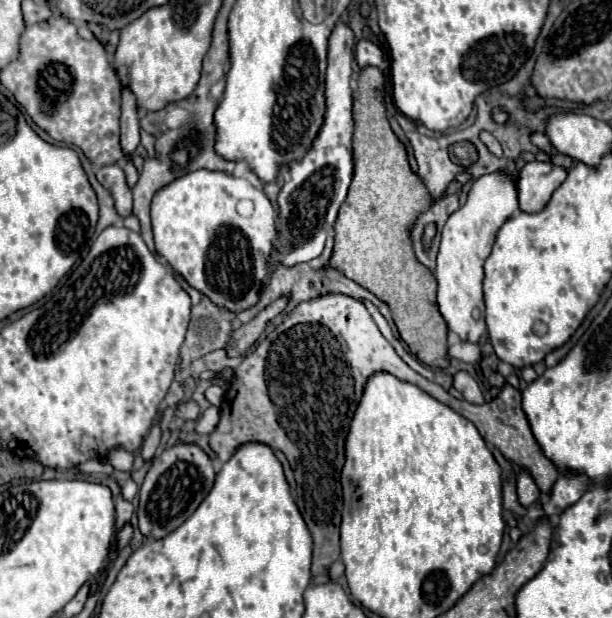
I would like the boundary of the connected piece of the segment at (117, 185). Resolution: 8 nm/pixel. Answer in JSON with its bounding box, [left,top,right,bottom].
[97,164,131,216]

